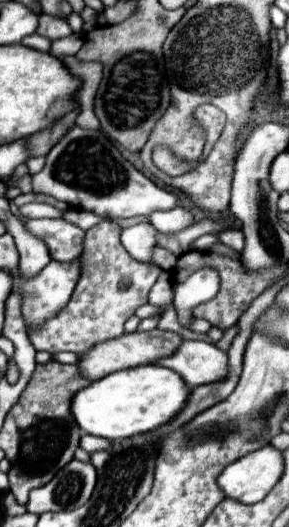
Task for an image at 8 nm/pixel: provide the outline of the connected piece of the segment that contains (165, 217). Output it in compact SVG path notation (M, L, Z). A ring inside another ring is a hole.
M176 207L176 209L170 209L166 213L152 213L150 217L150 223L162 231L164 235L174 235L190 225L196 223L194 215L190 209L182 209L182 207Z

